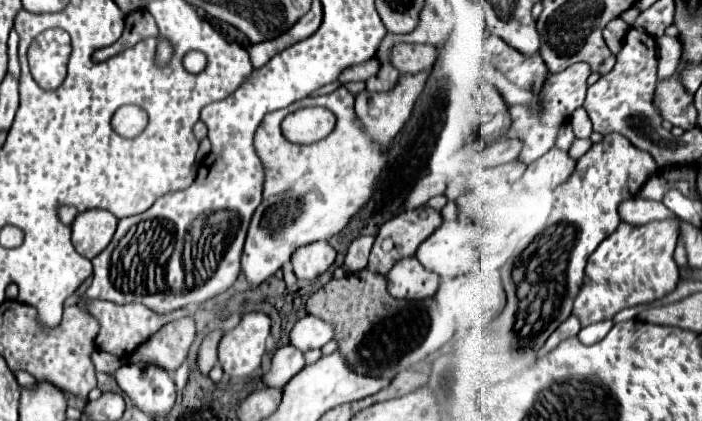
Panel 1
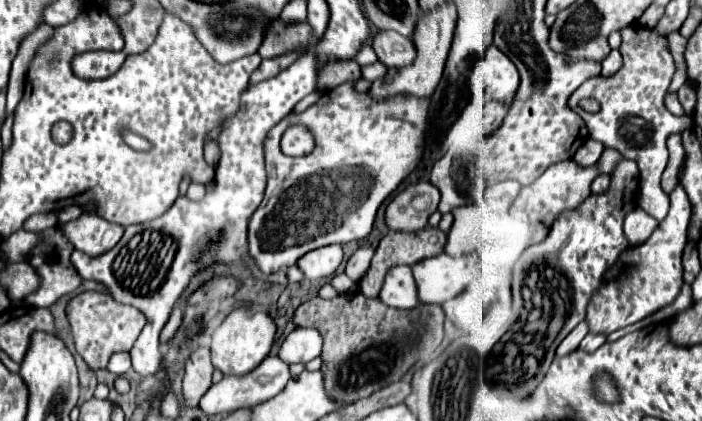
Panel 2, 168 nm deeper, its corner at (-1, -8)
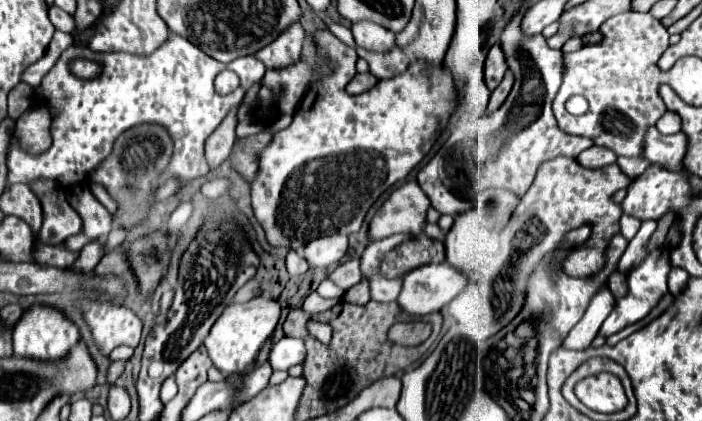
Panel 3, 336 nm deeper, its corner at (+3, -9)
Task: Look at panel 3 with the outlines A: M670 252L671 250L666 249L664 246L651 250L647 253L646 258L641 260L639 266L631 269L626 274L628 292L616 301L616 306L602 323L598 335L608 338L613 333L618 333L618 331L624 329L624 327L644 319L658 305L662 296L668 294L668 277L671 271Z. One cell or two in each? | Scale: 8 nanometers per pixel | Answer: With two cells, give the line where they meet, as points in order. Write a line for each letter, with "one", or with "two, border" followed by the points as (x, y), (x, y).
A: one

